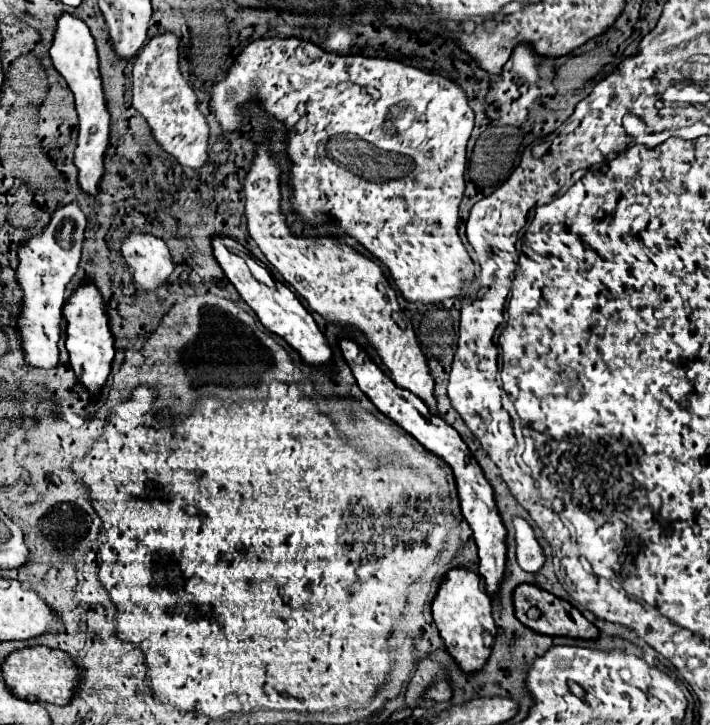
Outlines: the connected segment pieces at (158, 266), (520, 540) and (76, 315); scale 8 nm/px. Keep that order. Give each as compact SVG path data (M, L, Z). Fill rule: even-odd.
M130 231L128 237L122 239L120 253L132 269L134 287L138 293L154 293L174 271L170 249L160 237Z
M514 517L512 525L514 525L514 539L516 539L516 561L524 571L536 573L544 565L542 547L534 537L532 527L522 517Z
M92 283L78 287L74 291L74 295L66 299L64 317L68 321L66 349L70 353L70 367L76 375L76 379L80 379L80 383L86 387L90 401L96 401L102 387L106 385L106 379L110 375L110 365L114 359L114 337L108 329L106 307L104 307L104 301L102 301L98 289Z

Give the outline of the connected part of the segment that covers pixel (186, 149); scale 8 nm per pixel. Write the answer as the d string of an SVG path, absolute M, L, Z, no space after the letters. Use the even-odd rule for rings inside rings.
M174 33L152 37L134 61L132 105L148 121L156 141L182 165L198 169L204 165L206 135L190 135L190 85L178 69L178 39Z

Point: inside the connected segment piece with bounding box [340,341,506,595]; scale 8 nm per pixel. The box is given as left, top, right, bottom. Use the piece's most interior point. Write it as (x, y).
(476, 497)

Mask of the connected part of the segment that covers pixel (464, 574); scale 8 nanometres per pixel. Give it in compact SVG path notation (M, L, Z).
M466 567L450 569L444 575L444 579L438 587L438 593L432 601L432 615L434 615L434 623L440 631L440 637L444 639L444 643L446 643L450 655L456 659L456 663L460 663L460 667L466 673L482 669L482 665L486 663L486 659L490 655L490 647L484 645L482 631L490 631L494 635L496 625L494 625L492 611L490 611L490 595L484 591L484 583L482 583L480 575Z

